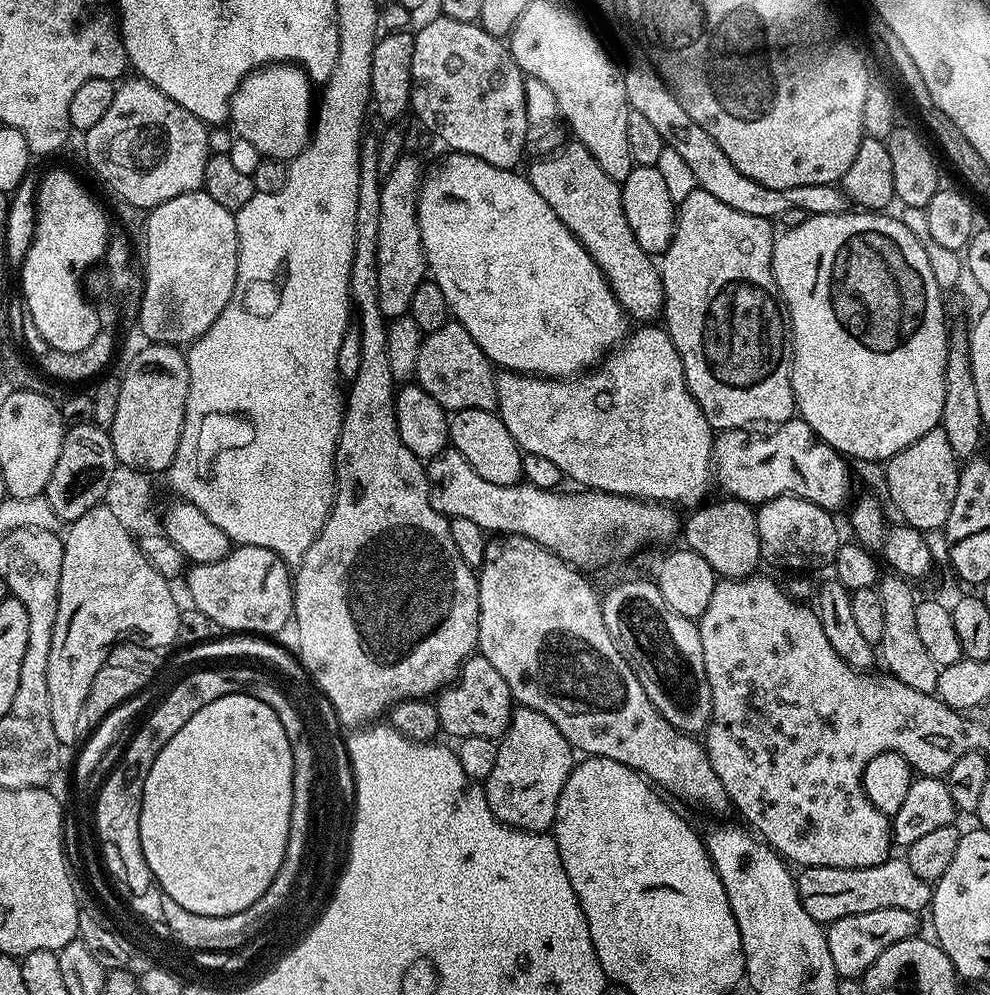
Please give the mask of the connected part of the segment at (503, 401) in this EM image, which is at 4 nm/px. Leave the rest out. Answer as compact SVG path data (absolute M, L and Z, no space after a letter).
M640 326L631 333L597 367L588 370L579 378L545 378L542 376L530 376L519 372L501 371L496 377L496 407L501 422L510 430L514 442L518 445L521 453L539 454L558 466L558 470L565 477L573 480L573 485L584 490L593 492L609 492L615 496L630 496L634 500L647 500L659 502L669 506L681 504L684 510L692 510L705 503L709 499L708 487L714 484L714 465L712 463L712 446L714 443L714 429L708 424L706 414L698 406L698 402L690 394L688 383L684 377L682 358L670 338L670 334L663 328L652 328L656 326Z

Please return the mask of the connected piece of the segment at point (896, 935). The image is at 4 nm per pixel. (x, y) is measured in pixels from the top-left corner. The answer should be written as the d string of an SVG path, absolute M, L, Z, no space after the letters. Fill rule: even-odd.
M870 910L870 914L850 914L846 918L838 918L827 925L830 959L834 962L836 975L841 978L860 978L866 969L882 954L882 950L890 950L894 942L911 940L917 935L921 917L910 910Z

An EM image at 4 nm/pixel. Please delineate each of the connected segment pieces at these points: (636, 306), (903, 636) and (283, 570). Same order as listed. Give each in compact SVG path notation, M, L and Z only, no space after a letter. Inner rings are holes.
M569 143L565 152L553 151L543 158L536 158L526 169L530 186L542 194L546 206L558 214L570 234L588 251L590 258L600 267L600 273L608 279L612 292L618 298L624 315L636 322L652 322L664 310L664 287L660 281L660 269L653 257L638 246L634 230L626 222L626 214L620 197L621 185L610 179L594 162L592 155L581 144Z
M888 574L888 577L881 579L878 584L878 591L882 598L882 614L886 626L882 630L882 642L878 645L878 656L887 671L898 682L906 682L910 690L919 692L935 693L938 686L940 667L930 658L926 650L926 645L922 643L922 638L918 634L918 622L914 618L916 609L917 593L912 593L913 586L903 576Z
M245 544L233 547L222 562L213 564L192 564L187 569L188 596L191 607L206 614L232 634L270 634L279 628L289 627L293 619L292 590L294 587L294 576L289 565L284 563L276 552L262 546L246 546Z

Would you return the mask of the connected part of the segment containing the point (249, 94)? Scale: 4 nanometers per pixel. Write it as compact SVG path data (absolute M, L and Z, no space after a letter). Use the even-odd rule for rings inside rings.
M269 65L248 74L237 87L228 103L229 123L237 134L246 140L265 159L274 162L288 162L306 148L312 132L314 114L314 92L312 83L303 71L295 65Z

